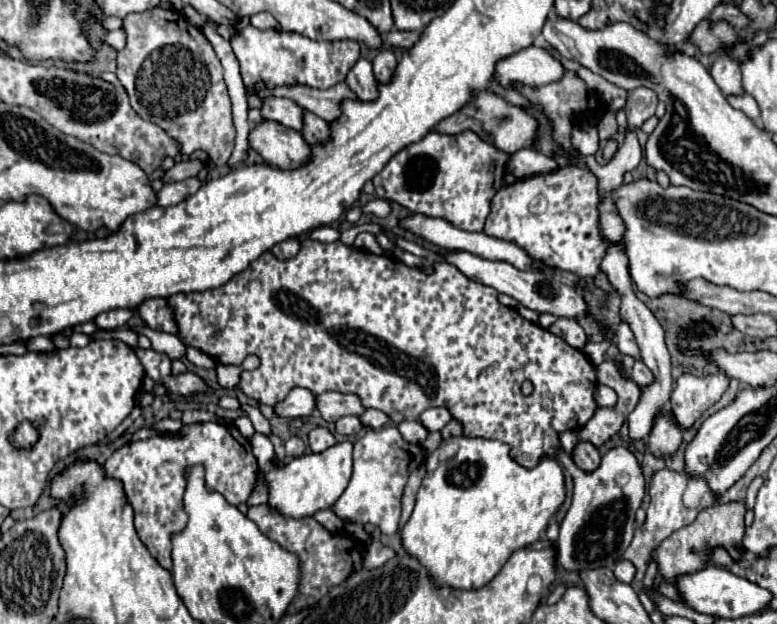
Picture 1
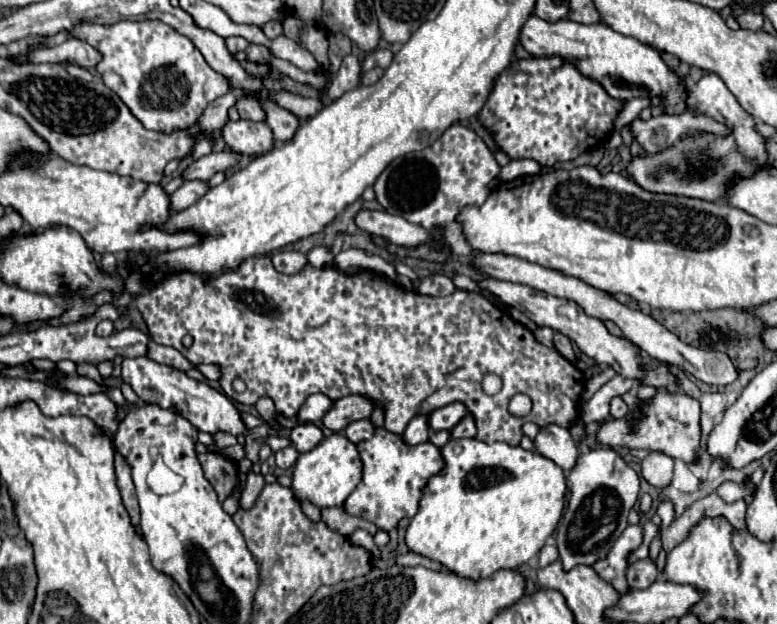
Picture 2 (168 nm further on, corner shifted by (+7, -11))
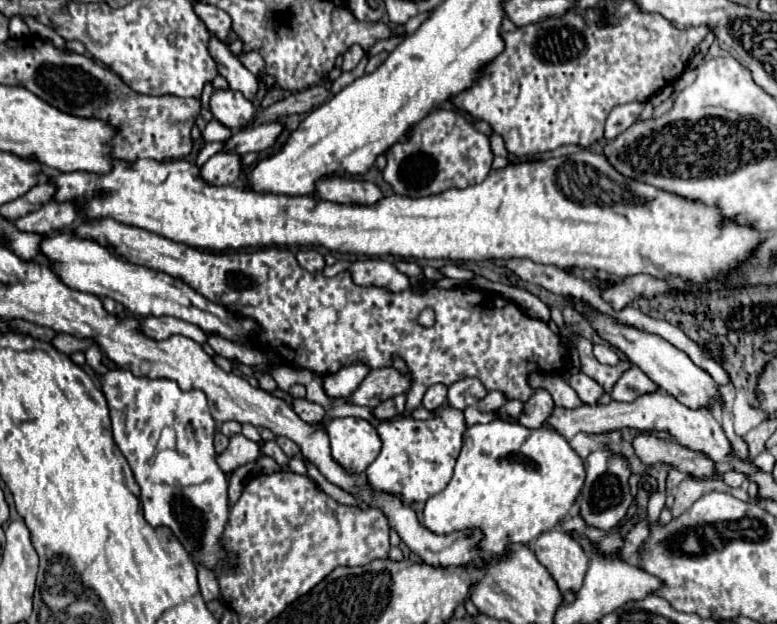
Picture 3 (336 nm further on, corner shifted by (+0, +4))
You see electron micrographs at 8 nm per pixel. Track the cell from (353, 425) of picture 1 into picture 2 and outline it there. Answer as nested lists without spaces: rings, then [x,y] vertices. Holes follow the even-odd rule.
[[[364,419],[364,421],[354,421],[354,423],[350,423],[350,425],[346,427],[346,431],[344,431],[344,435],[346,435],[352,443],[360,443],[360,441],[364,441],[364,439],[370,439],[372,433],[374,433],[374,427],[372,427],[372,423],[370,423],[368,419]]]

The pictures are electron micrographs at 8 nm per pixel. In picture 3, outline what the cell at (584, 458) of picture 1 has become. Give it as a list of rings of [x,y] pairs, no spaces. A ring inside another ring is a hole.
[[[535,388],[531,400],[525,402],[525,408],[519,416],[509,416],[507,412],[501,412],[501,410],[495,410],[495,414],[499,414],[507,422],[517,422],[527,428],[541,428],[547,416],[551,414],[551,410],[553,410],[551,394],[545,388]]]

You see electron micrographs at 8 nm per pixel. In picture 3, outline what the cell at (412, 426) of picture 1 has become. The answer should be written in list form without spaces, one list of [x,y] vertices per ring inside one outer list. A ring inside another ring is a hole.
[[[433,384],[423,396],[423,406],[427,410],[435,410],[435,408],[443,406],[445,400],[447,400],[447,386],[445,384]]]

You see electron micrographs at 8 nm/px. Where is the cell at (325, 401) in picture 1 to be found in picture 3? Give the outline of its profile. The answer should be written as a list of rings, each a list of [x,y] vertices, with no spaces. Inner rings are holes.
[[[377,368],[367,374],[367,378],[359,384],[359,388],[347,398],[349,404],[375,408],[387,398],[409,392],[411,374],[401,374],[397,368]]]

